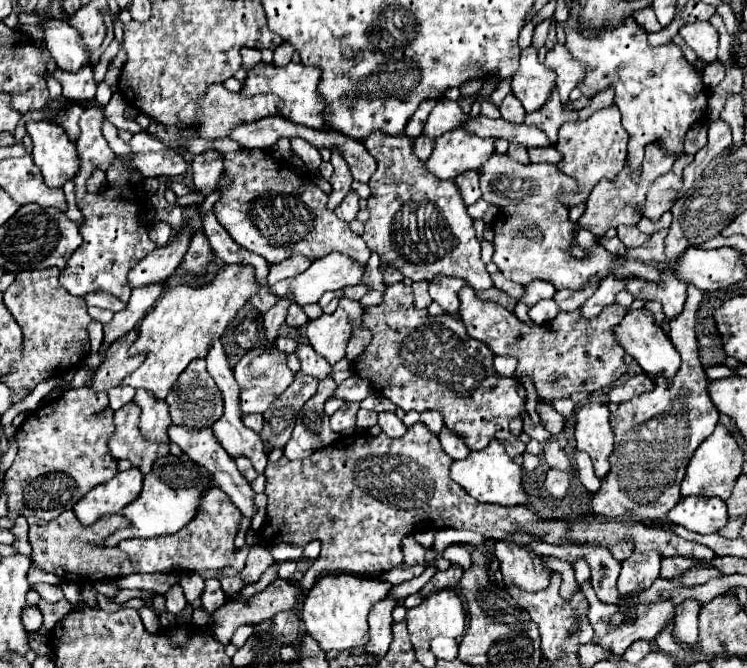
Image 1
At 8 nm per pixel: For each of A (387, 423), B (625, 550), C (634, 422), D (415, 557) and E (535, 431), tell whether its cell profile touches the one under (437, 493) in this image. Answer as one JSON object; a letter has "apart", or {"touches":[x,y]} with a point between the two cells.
{"A":{"touches":[393,436]},"B":{"touches":[625,539]},"C":{"touches":[618,520]},"D":{"touches":[402,545]},"E":"apart"}

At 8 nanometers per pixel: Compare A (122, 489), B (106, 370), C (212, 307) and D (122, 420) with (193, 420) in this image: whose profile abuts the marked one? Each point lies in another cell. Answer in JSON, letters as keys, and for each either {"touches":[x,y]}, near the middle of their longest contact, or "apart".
{"A":"apart","B":"apart","C":{"touches":[180,374]},"D":"apart"}

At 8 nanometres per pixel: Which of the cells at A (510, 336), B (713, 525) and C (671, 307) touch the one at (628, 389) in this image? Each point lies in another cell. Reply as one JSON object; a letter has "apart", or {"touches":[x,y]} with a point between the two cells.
{"A":{"touches":[619,381]},"B":"apart","C":"apart"}

